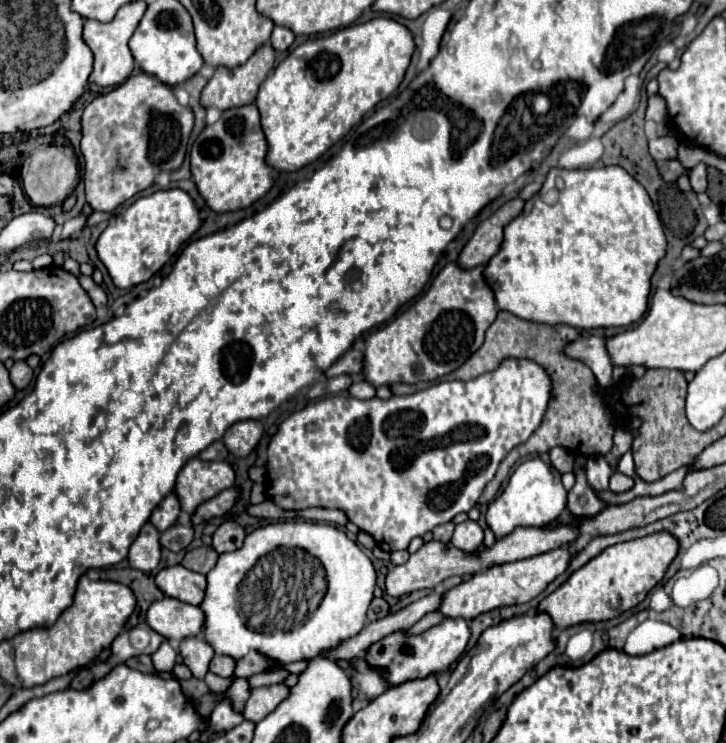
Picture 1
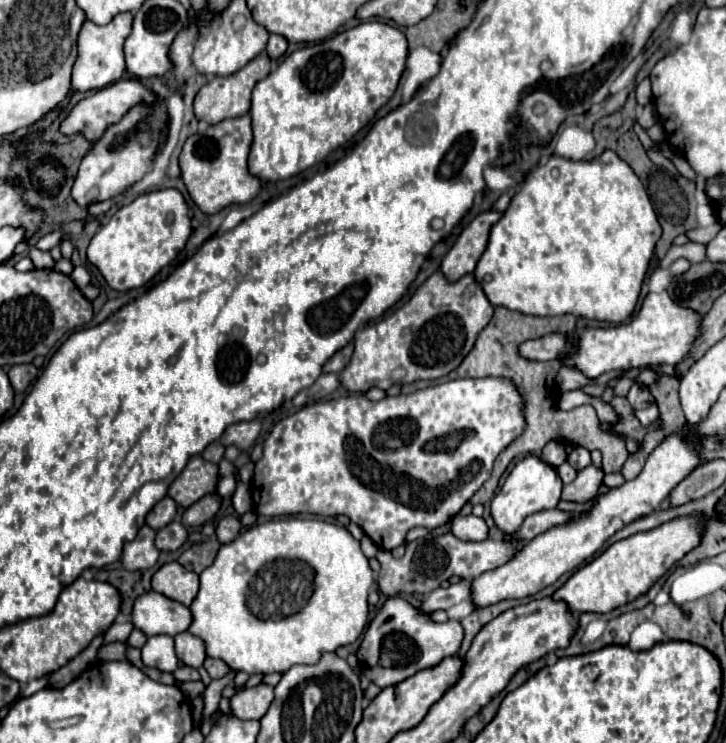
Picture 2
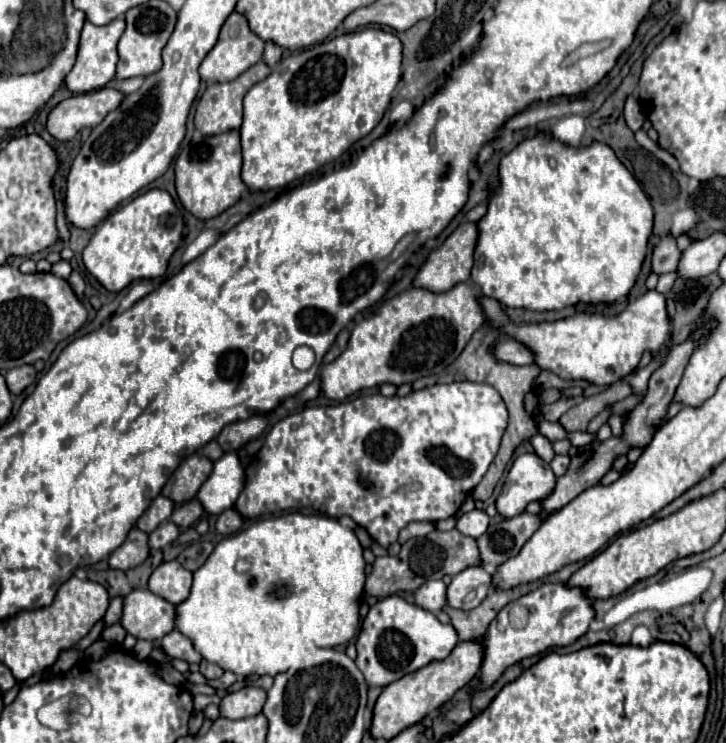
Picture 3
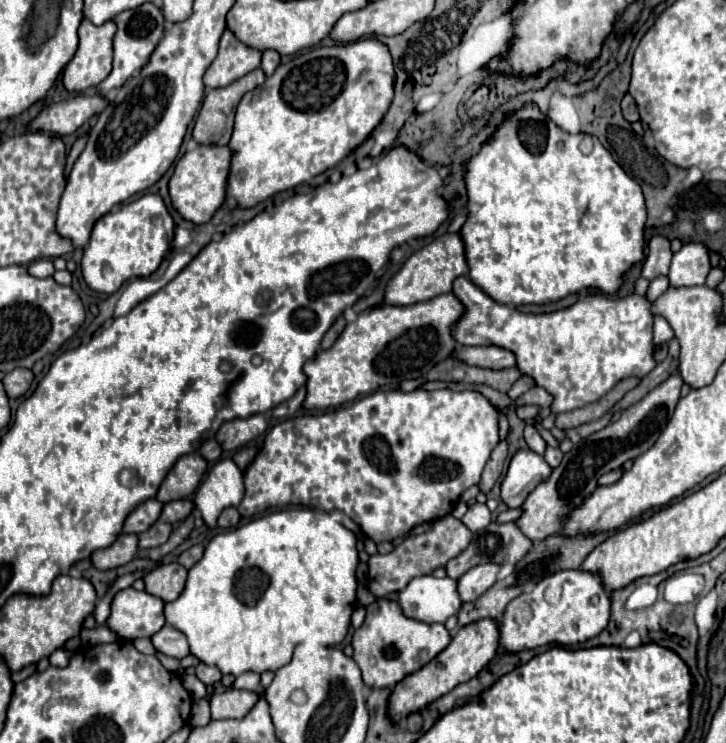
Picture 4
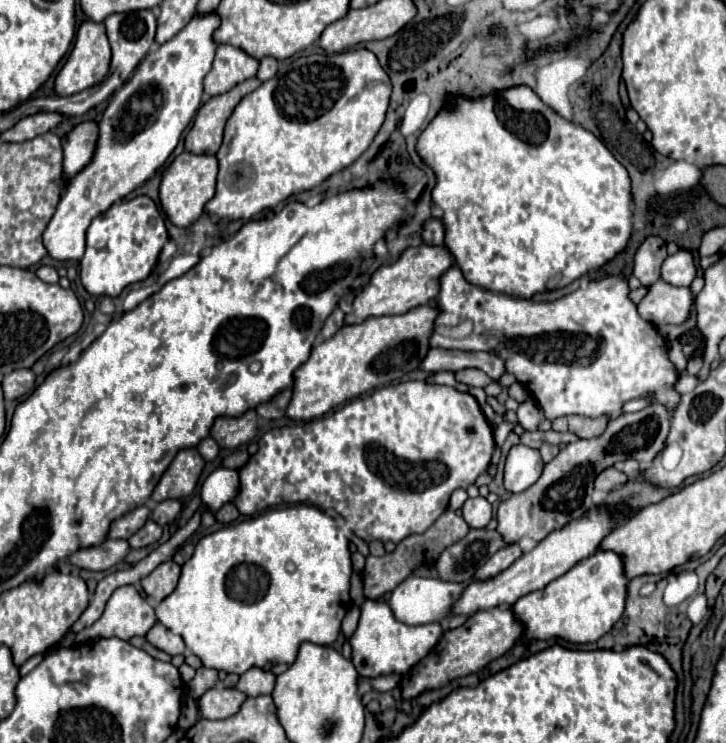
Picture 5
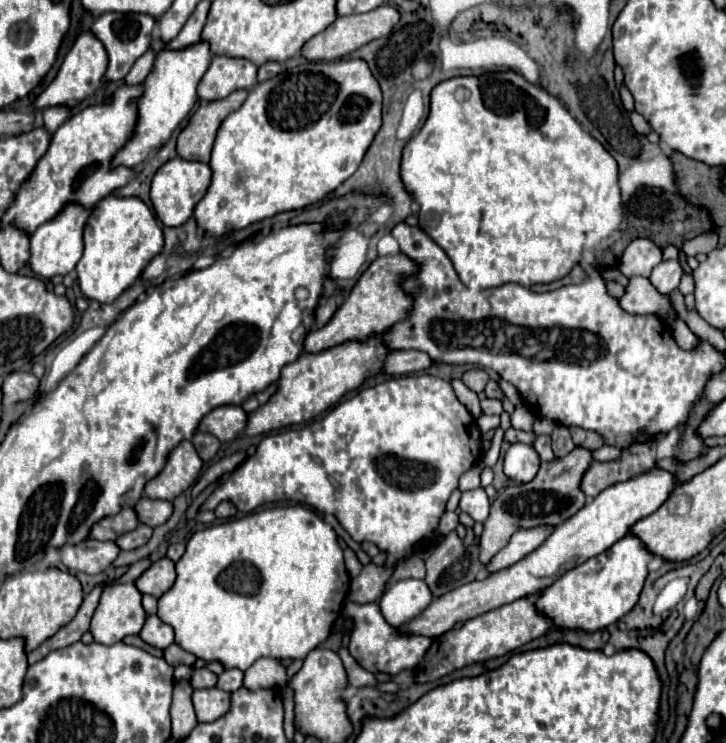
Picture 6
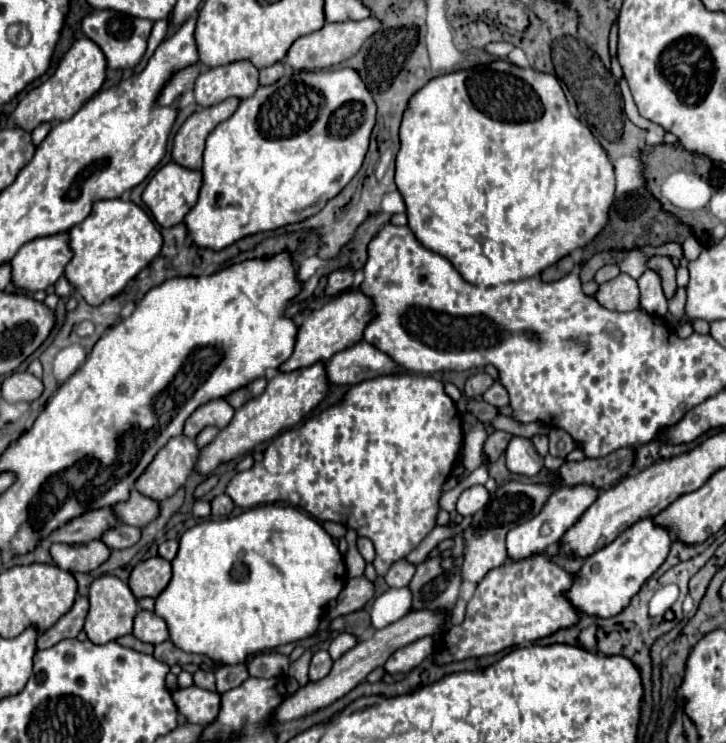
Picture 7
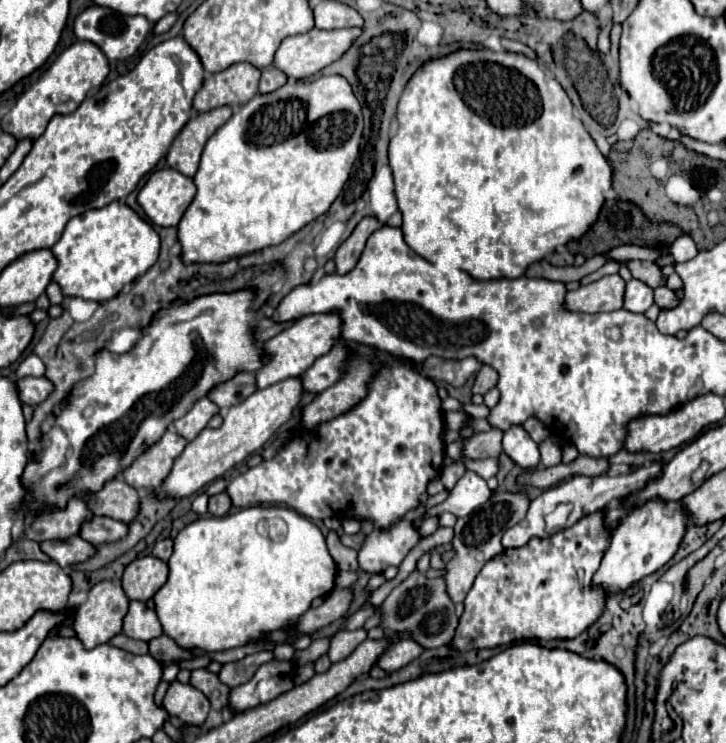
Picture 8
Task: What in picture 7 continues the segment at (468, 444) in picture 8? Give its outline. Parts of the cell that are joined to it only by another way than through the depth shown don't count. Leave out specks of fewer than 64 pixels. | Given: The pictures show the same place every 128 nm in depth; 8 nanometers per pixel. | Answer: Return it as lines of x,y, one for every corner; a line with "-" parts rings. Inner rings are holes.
494,430
494,432
486,438
486,442
484,442
484,452
488,454
490,462
494,462
494,460
506,450
506,446
508,446
510,440
512,440
512,434
500,432
500,430

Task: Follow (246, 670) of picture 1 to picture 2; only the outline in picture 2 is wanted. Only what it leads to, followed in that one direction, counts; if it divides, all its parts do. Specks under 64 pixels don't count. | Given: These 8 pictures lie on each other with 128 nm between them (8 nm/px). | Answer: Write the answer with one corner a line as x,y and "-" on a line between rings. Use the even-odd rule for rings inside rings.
230,670
230,672
219,680
213,680
213,685
211,688
208,689
208,687
204,691
204,708
203,708
203,717
202,721
208,719
218,708
219,700
218,698
221,697
220,691
222,691
223,688
225,688
228,685
228,681
232,682
235,676
235,672
233,670

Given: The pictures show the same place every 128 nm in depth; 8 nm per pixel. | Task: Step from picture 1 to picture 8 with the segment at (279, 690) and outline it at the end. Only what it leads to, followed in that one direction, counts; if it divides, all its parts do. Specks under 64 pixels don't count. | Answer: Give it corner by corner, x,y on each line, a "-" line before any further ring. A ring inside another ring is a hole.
174,680
164,696
162,706
168,710
170,716
180,718
186,724
204,724
212,706
210,700
194,686
190,684
180,684

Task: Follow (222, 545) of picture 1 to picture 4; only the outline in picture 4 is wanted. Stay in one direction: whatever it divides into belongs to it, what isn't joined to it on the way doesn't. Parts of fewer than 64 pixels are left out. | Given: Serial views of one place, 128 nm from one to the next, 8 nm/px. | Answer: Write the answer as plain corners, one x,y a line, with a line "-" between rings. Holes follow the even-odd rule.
226,508
218,518
218,526
224,528
224,530
238,526
238,522
240,522
240,514
238,514
236,508

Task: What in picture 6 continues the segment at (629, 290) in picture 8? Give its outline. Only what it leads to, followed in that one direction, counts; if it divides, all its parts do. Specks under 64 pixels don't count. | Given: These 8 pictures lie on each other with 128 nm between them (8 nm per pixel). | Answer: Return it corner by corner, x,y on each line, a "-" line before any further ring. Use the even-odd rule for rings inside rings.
664,260
660,262
654,270
652,270
652,284
664,292
664,294
670,294
674,290
678,290
678,284
680,284
680,278
684,276
684,270
680,266
680,260

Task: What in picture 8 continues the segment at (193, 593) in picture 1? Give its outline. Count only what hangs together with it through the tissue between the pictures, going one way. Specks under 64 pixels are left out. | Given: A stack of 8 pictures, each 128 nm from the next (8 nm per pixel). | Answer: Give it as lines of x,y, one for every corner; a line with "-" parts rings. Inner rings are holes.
144,556
126,566
122,588
128,600
150,600
166,582
168,564
156,556

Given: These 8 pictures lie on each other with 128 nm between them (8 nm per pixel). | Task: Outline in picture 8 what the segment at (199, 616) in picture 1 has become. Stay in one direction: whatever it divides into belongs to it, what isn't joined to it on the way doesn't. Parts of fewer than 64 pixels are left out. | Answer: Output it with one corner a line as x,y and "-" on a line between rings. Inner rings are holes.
102,580
88,592
88,600
78,608
74,630
86,648
96,648
110,642
122,632
122,620
128,612
130,600
120,584

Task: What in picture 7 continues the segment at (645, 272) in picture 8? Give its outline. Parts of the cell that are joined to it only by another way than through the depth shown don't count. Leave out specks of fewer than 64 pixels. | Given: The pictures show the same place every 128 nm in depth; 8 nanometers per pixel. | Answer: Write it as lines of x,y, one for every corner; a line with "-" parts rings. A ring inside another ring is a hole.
652,256
648,262
648,268
656,270
662,276
664,294
668,300
672,300
676,294
676,268
674,268
670,256

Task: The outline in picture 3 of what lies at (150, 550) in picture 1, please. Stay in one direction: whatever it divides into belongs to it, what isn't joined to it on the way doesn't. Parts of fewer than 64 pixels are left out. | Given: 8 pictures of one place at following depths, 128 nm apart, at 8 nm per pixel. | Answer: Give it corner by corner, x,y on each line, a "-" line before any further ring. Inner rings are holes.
132,528
126,542
120,548
116,548
116,552
112,552
112,556
108,558
108,564
110,568
130,570
140,566
148,558
148,554
150,554
148,534
138,528

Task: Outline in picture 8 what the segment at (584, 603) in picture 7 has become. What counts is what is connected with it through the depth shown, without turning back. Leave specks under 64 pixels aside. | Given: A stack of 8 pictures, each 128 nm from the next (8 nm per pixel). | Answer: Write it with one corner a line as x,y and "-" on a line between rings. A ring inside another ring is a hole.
652,500
632,510
620,522
620,526
612,532
610,546
604,552
600,570
592,578
592,586
602,586
606,594
624,592
636,582
640,582
642,578
654,574
676,554
678,544
684,536
686,524
688,524
688,518
684,516
682,510
678,510
674,516
666,516
662,500

